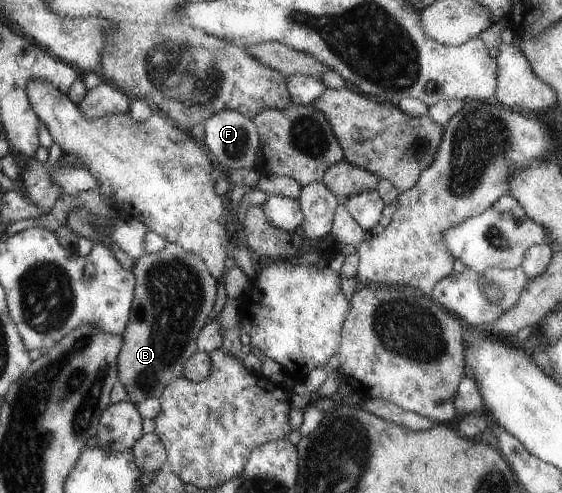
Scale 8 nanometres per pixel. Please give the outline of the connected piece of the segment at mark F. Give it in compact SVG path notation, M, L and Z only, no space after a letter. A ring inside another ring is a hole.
M223 109L211 115L202 127L204 127L204 139L201 144L216 167L224 172L252 168L259 151L259 137L252 121L237 111Z

